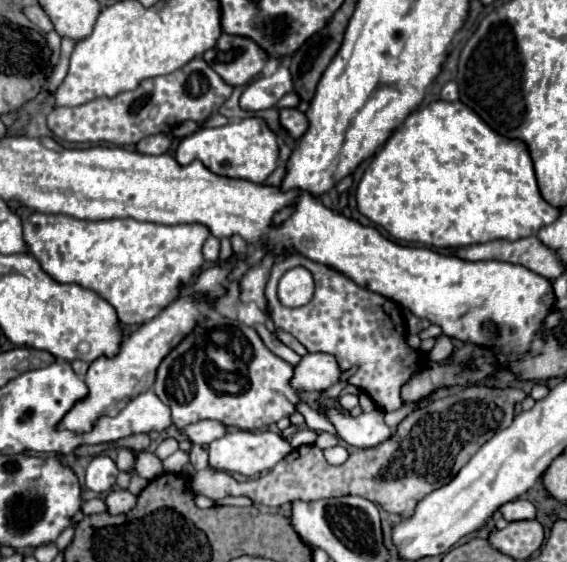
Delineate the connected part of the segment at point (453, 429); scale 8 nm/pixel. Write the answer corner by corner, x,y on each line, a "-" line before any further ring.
472,385
468,389
456,389
434,399
422,409
414,409
402,419
396,433
388,441
372,449
352,453
350,461
338,467
326,463
316,445
302,445
258,479
238,483
224,471
204,469
196,471
190,479
190,489
196,495
206,495
214,501
228,495
246,495
258,505
282,505
294,499
316,501
360,495
372,503
378,503
388,513
408,517
424,495
452,481
458,469
468,463
478,447
482,447
498,429
506,429
512,423
514,407
520,399
524,399
524,393
514,387
498,389
488,385

